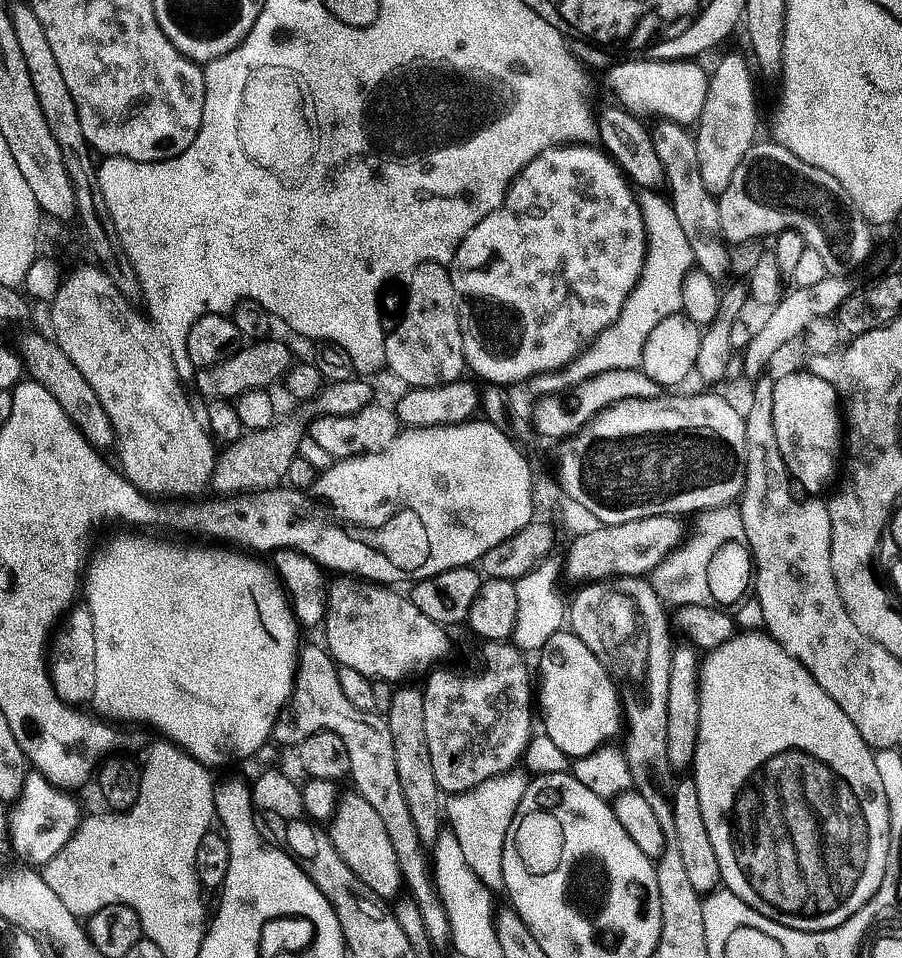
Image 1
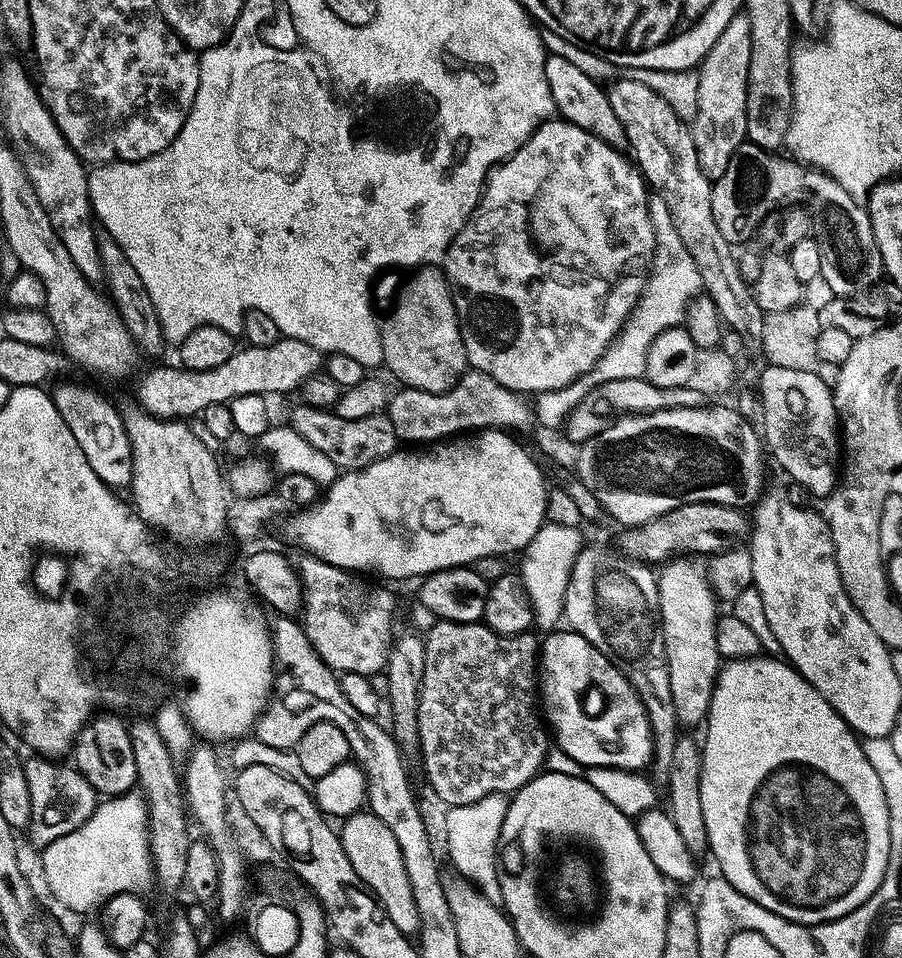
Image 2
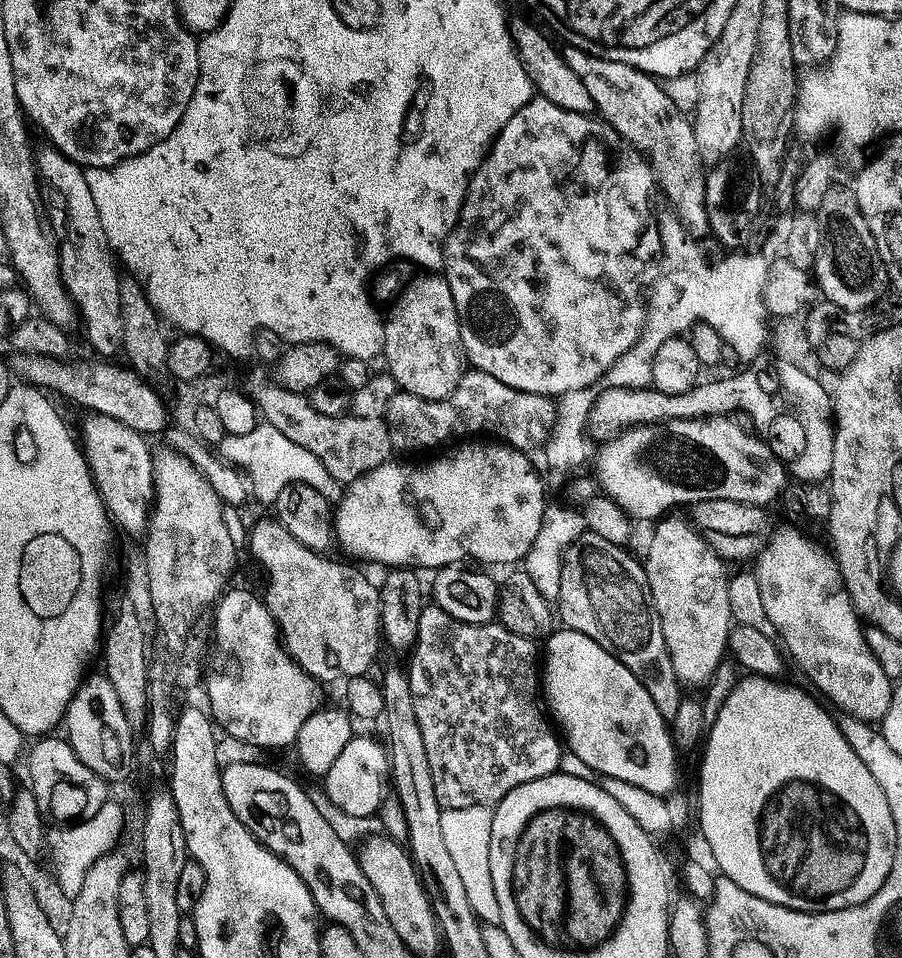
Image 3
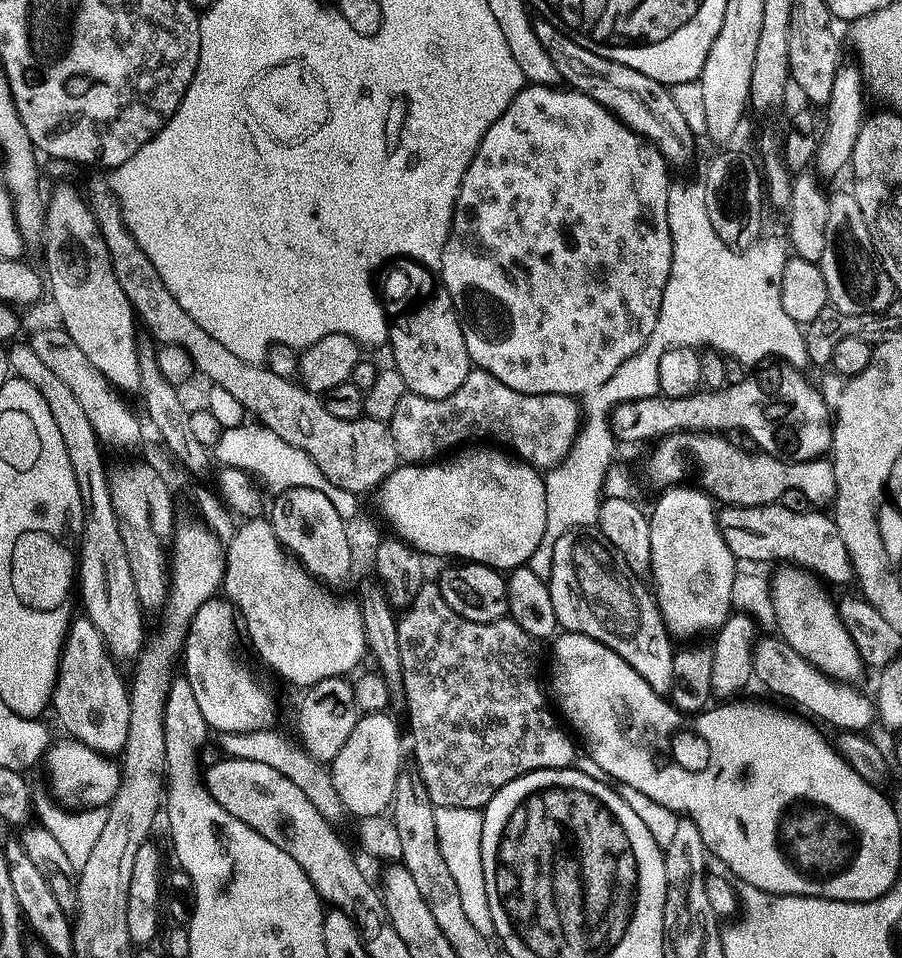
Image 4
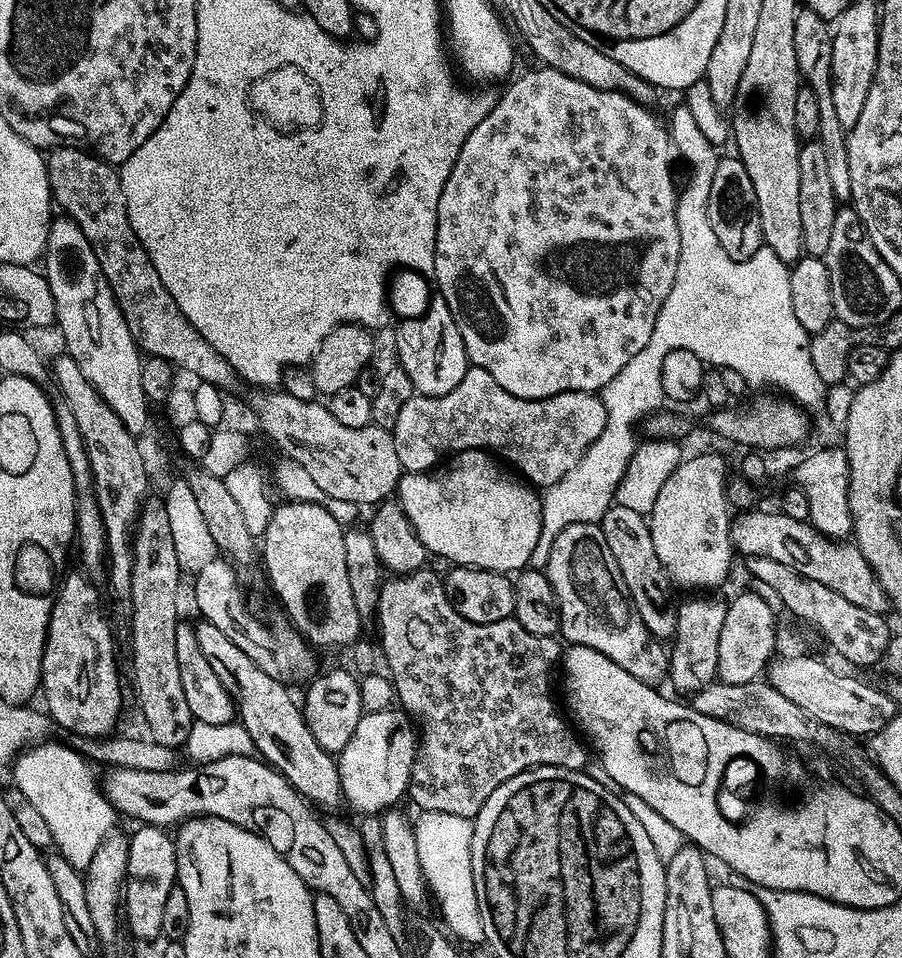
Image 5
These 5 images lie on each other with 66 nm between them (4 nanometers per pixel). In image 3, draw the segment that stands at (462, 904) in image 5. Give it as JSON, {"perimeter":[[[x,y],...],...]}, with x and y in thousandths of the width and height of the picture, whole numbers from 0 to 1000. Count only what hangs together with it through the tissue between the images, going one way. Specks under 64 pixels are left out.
{"perimeter":[[[545,843],[521,846],[492,846],[489,850],[490,872],[493,883],[499,887],[500,898],[509,909],[517,934],[529,959],[537,967],[550,967],[554,962],[552,935],[548,933],[548,919],[543,913],[543,866]]]}

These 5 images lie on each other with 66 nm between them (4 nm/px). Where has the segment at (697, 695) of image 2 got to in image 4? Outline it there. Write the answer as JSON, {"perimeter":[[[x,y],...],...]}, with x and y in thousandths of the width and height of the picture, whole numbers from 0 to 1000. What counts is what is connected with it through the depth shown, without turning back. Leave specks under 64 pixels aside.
{"perimeter":[[[751,507],[748,509],[739,510],[739,513],[733,517],[736,519],[728,524],[727,531],[722,531],[721,534],[721,542],[723,545],[723,548],[721,549],[721,574],[723,575],[721,605],[724,605],[724,608],[727,609],[727,618],[725,614],[726,633],[731,636],[733,645],[736,646],[736,652],[739,653],[742,660],[749,666],[754,666],[754,664],[780,664],[784,660],[794,662],[798,659],[814,639],[810,625],[813,623],[814,608],[818,600],[818,594],[816,594],[818,593],[818,586],[814,582],[809,570],[805,570],[805,562],[800,562],[795,523],[790,522],[784,514],[777,511],[775,508],[763,508],[764,507]]]}

